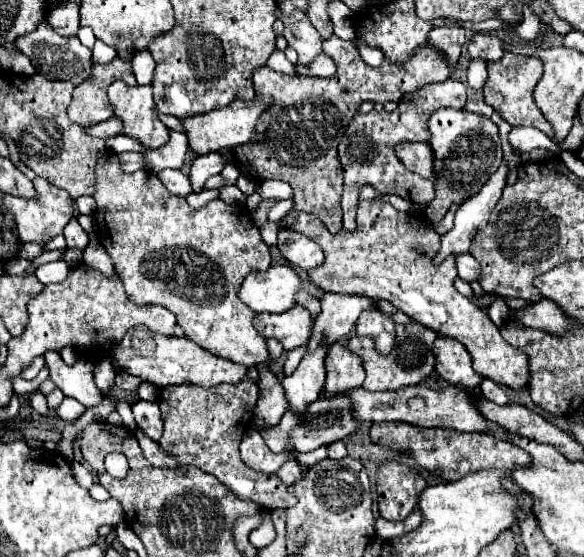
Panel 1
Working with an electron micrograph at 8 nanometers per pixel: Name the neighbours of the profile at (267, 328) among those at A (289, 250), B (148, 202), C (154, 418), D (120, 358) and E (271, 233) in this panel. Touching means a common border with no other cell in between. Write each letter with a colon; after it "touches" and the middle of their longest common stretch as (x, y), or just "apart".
A: apart
B: touches (256, 327)
C: apart
D: apart
E: apart

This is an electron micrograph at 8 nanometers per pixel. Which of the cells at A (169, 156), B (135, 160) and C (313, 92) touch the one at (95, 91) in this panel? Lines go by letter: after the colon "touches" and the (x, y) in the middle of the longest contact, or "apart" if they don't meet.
A: apart
B: apart
C: apart

